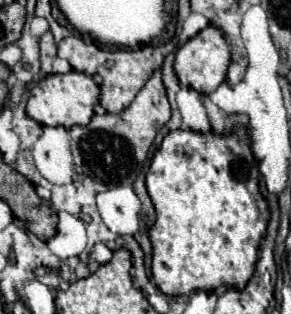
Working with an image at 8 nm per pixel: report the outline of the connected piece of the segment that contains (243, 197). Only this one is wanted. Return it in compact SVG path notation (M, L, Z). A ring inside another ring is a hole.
M174 130L162 140L146 174L146 188L156 208L156 222L150 228L150 242L154 250L152 278L162 294L170 298L180 298L190 296L194 290L244 290L244 286L254 276L260 240L266 232L270 216L266 200L262 202L258 176L258 164L252 156L252 148L248 142L240 142L238 134L222 138L212 132L200 134L188 130Z

